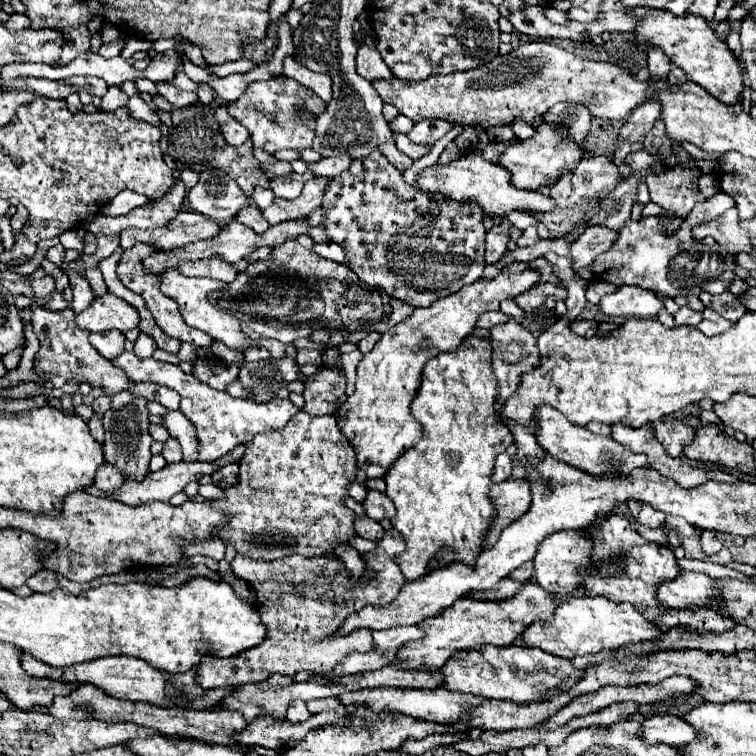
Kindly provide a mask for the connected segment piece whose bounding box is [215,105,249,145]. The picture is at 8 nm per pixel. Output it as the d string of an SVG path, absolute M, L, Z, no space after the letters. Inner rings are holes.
M223 105L223 107L217 107L217 109L215 109L215 115L217 115L217 119L219 119L221 133L223 133L225 141L229 141L229 145L241 145L241 143L245 143L245 141L249 139L247 129L245 129L241 123L237 123L237 121L227 113L227 107L225 107L225 105Z

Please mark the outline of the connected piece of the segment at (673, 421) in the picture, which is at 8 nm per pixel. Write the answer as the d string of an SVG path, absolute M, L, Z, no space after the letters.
M665 417L651 423L655 429L655 437L663 443L671 457L681 457L683 445L689 443L695 435L695 429L685 423L681 417Z

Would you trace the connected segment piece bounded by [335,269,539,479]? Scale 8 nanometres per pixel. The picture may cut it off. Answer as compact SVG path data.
M533 269L511 275L497 275L491 281L479 279L473 285L451 293L425 309L415 309L413 315L403 323L385 331L375 347L363 355L357 367L355 393L349 395L347 401L339 407L335 419L339 431L355 449L357 469L365 471L367 479L385 477L393 461L421 437L421 425L413 421L409 405L421 385L421 371L425 361L441 351L457 349L461 341L475 329L479 315L497 311L503 299L513 299L535 283L539 283L539 273Z

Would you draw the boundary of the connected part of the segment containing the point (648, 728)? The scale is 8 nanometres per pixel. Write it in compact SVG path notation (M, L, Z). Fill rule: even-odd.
M651 715L643 721L643 737L649 743L667 743L681 747L697 739L697 731L683 717L677 715Z

